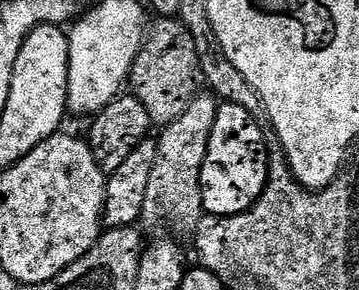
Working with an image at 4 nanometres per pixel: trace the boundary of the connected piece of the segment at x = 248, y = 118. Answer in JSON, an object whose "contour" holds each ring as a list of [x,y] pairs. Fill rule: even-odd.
{"contour":[[[220,103],[215,110],[213,130],[201,170],[204,213],[224,217],[249,211],[267,185],[267,174],[267,147],[257,122],[245,106]]]}

